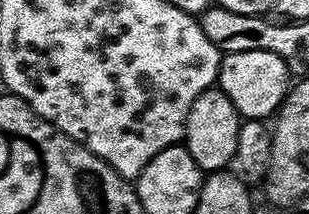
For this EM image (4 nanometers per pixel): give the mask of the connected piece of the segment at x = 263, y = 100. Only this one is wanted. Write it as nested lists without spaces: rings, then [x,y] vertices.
[[[269,50],[228,52],[219,61],[217,87],[225,94],[225,98],[229,98],[229,102],[233,102],[243,120],[266,121],[274,117],[292,84],[293,74],[287,68],[285,58]]]

